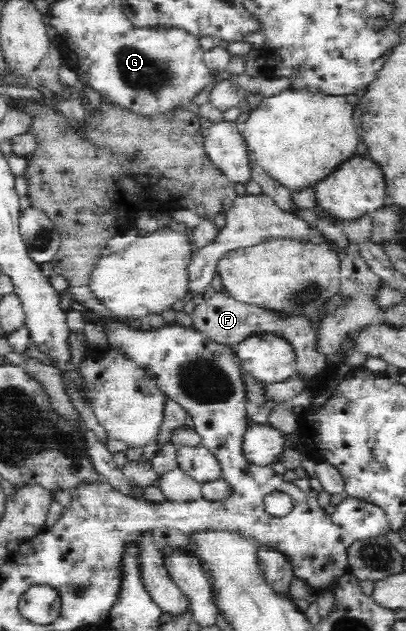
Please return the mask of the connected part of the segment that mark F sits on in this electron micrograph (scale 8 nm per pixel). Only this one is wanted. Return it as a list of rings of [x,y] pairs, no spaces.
[[[222,287],[215,292],[209,300],[202,300],[202,303],[195,305],[192,315],[192,326],[201,331],[205,337],[217,343],[226,345],[238,345],[250,335],[261,333],[275,333],[279,337],[291,343],[296,354],[296,374],[301,380],[310,380],[325,370],[326,356],[316,350],[317,332],[316,327],[303,316],[291,316],[282,311],[269,310],[251,303],[241,303],[231,297],[229,291]]]

